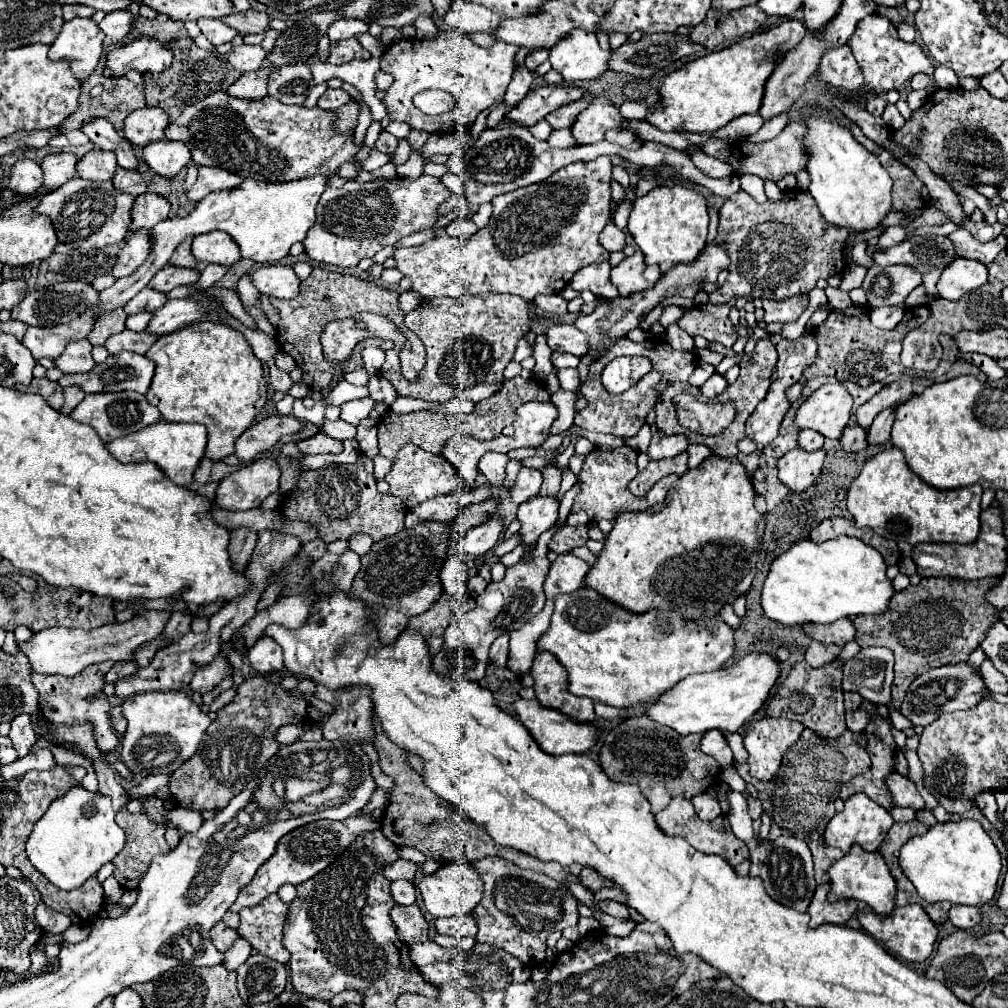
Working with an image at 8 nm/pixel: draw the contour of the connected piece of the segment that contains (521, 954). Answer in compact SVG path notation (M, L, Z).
M503 858L479 860L473 866L481 874L481 880L485 884L483 900L473 910L473 916L479 924L477 942L499 946L519 958L527 968L535 968L545 960L547 936L555 930L577 926L579 902L563 882L557 882L533 870L523 870Z

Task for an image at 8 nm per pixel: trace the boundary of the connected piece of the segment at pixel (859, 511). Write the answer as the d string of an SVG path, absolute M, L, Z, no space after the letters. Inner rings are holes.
M887 448L865 462L861 474L847 492L847 510L853 514L855 524L859 528L869 526L883 538L907 542L911 546L919 542L969 544L977 540L981 530L979 514L983 488L975 484L955 490L937 490L915 476L903 460L899 448Z

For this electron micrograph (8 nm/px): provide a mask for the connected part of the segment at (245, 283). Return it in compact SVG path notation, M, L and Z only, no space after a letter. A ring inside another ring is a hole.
M243 276L243 278L239 280L239 284L237 284L237 292L239 292L241 302L243 302L245 308L257 308L257 310L263 312L263 308L259 308L259 296L261 296L261 294L253 288L249 276Z

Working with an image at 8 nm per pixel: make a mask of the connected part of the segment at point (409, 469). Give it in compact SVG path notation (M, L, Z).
M407 444L399 450L397 460L393 462L393 468L391 468L391 472L387 474L385 480L389 484L389 492L393 496L401 498L407 508L413 508L413 506L421 504L421 502L425 502L433 496L451 494L461 484L461 476L459 476L459 472L455 472L455 468L451 468L449 460L445 460L443 456L429 454L415 444Z

